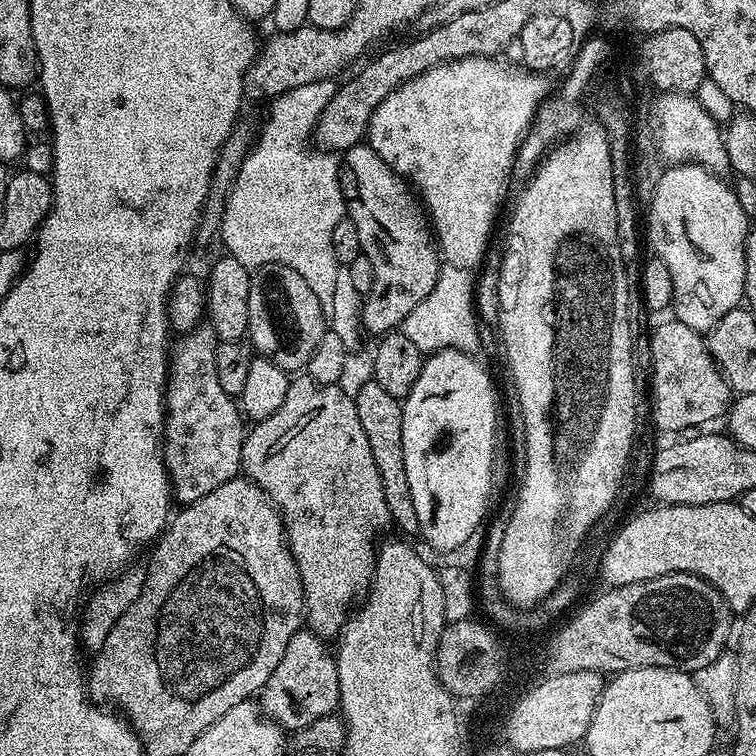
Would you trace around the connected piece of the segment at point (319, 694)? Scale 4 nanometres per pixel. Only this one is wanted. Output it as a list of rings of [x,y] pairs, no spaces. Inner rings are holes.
[[[301,628],[296,631],[286,646],[282,660],[258,694],[261,712],[285,731],[300,731],[318,718],[331,715],[339,707],[336,661],[331,649],[328,650],[325,644],[311,629]]]

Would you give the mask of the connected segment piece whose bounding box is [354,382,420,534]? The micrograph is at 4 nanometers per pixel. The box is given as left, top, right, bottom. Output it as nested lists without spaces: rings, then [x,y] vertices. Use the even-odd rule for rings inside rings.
[[[374,382],[361,383],[354,397],[362,430],[370,441],[374,453],[374,466],[378,466],[378,478],[382,478],[382,494],[386,494],[386,506],[393,525],[397,524],[404,532],[419,533],[420,523],[414,510],[414,497],[410,495],[410,482],[406,478],[406,458],[402,458],[402,404],[394,399],[382,386]]]

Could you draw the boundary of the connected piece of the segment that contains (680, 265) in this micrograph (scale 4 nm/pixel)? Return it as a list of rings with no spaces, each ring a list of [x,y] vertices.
[[[674,164],[661,171],[654,198],[646,205],[646,212],[648,240],[656,251],[653,253],[659,260],[666,262],[666,270],[670,270],[670,282],[674,282],[672,308],[675,319],[701,334],[711,332],[719,320],[726,318],[730,310],[741,307],[744,300],[744,243],[748,237],[750,217],[738,203],[735,187],[701,164]]]

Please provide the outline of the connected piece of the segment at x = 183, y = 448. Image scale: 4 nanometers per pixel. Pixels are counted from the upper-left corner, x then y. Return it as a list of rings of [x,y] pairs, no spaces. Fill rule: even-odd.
[[[204,322],[192,332],[185,332],[180,340],[171,345],[168,361],[168,387],[164,389],[164,438],[162,451],[164,465],[168,468],[168,483],[172,485],[172,494],[177,505],[183,506],[206,498],[213,490],[218,490],[222,482],[237,479],[241,471],[240,459],[246,435],[246,420],[240,405],[218,383],[218,373],[214,363],[214,354],[218,343],[212,325]]]

